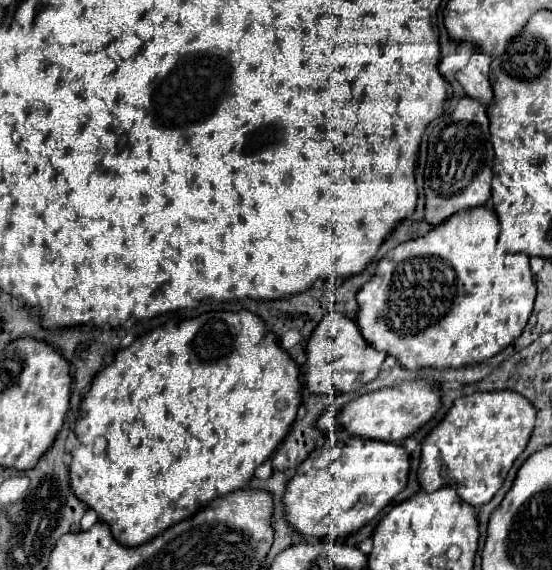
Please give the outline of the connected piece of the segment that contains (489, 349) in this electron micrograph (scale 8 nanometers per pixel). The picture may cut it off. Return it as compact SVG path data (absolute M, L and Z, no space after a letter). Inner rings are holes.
M476 206L452 214L424 236L392 248L378 262L370 282L356 294L360 304L356 322L362 336L374 348L396 356L400 364L410 370L424 366L460 368L498 354L526 328L536 296L536 282L528 264L528 254L498 252L498 234L500 220L496 220L496 212L486 206Z

